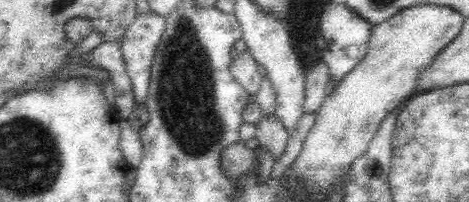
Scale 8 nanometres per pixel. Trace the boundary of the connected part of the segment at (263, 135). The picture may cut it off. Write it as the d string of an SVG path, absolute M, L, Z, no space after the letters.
M264 114L255 126L257 126L256 139L259 141L259 146L269 150L274 156L274 161L278 161L284 154L289 136L281 120L276 114L271 114L271 116L265 116Z

